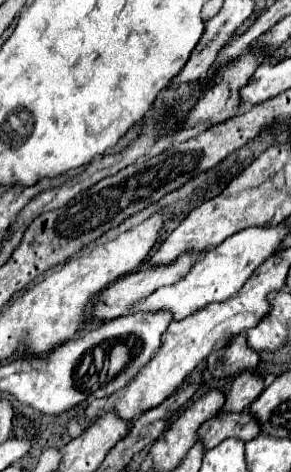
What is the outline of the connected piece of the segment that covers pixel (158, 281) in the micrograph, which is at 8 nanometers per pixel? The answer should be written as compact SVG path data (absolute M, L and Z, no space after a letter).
M186 251L182 253L178 259L174 259L170 265L156 265L156 267L142 267L138 271L134 271L132 275L126 275L124 279L118 279L116 283L112 283L112 287L104 289L104 293L100 295L100 299L96 299L96 307L92 307L92 317L96 319L116 319L126 315L128 311L132 311L132 307L140 301L146 299L148 295L152 295L158 287L162 285L170 285L180 281L182 277L186 277L186 273L194 267L194 263L198 261L200 251Z

